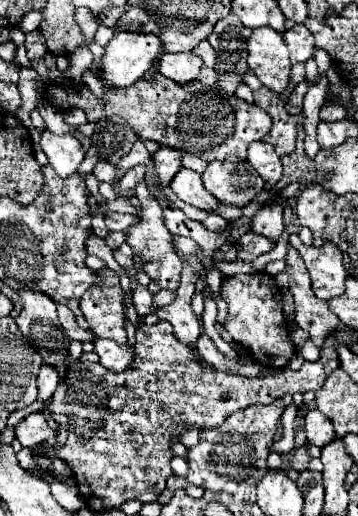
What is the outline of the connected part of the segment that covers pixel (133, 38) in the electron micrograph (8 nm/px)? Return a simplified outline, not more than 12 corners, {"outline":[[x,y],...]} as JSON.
{"outline":[[117,31],[99,79],[129,87],[151,69],[163,41]]}

